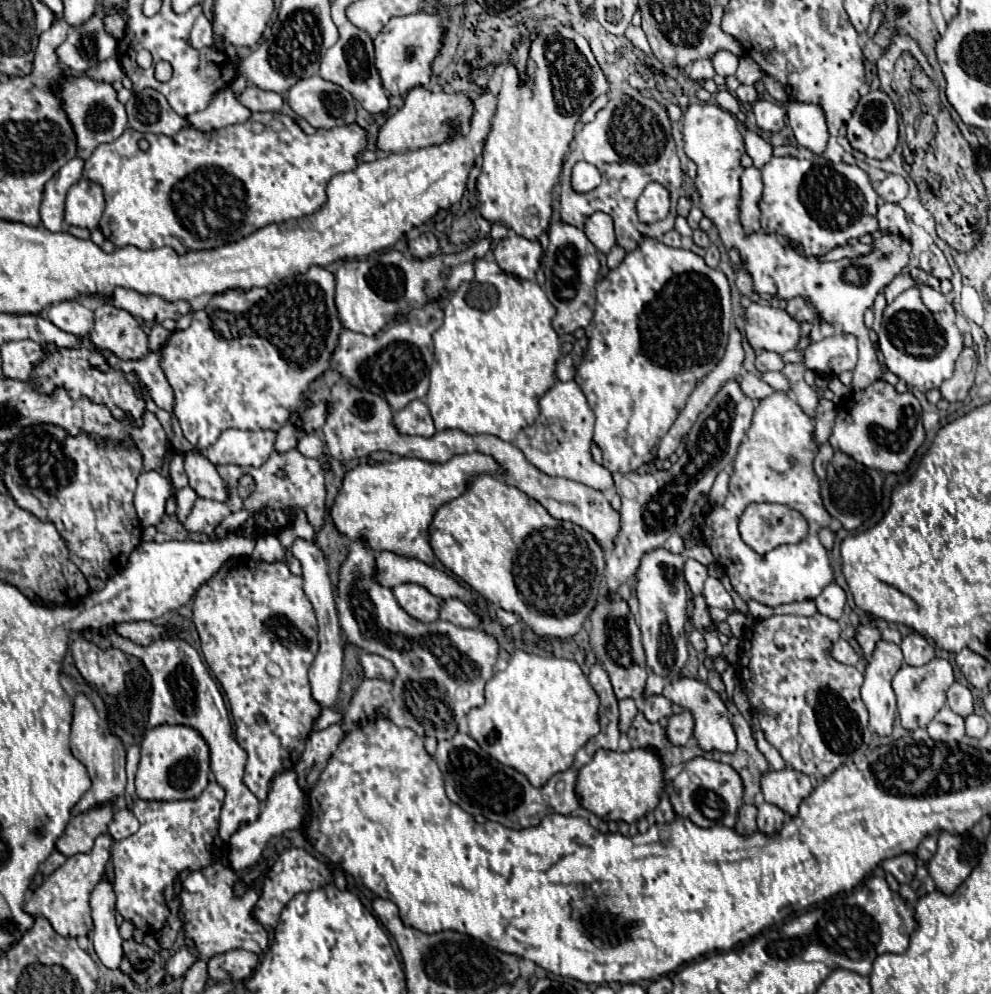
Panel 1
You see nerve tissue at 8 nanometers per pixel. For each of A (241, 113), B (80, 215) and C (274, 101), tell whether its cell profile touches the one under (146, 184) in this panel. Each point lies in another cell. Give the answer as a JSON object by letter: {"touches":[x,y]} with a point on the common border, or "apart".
{"A":{"touches":[217,128]},"B":{"touches":[103,196]},"C":{"touches":[265,112]}}

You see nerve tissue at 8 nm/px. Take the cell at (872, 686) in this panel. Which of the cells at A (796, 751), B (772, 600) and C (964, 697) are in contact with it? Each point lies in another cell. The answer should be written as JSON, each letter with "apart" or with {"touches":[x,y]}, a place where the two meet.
{"A":{"touches":[864,703]},"B":"apart","C":"apart"}

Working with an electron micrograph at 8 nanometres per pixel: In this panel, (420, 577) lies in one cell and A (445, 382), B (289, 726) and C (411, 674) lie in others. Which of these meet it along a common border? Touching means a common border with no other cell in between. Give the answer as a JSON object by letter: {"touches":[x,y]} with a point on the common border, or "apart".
{"A":"apart","B":"apart","C":{"touches":[377,572]}}

